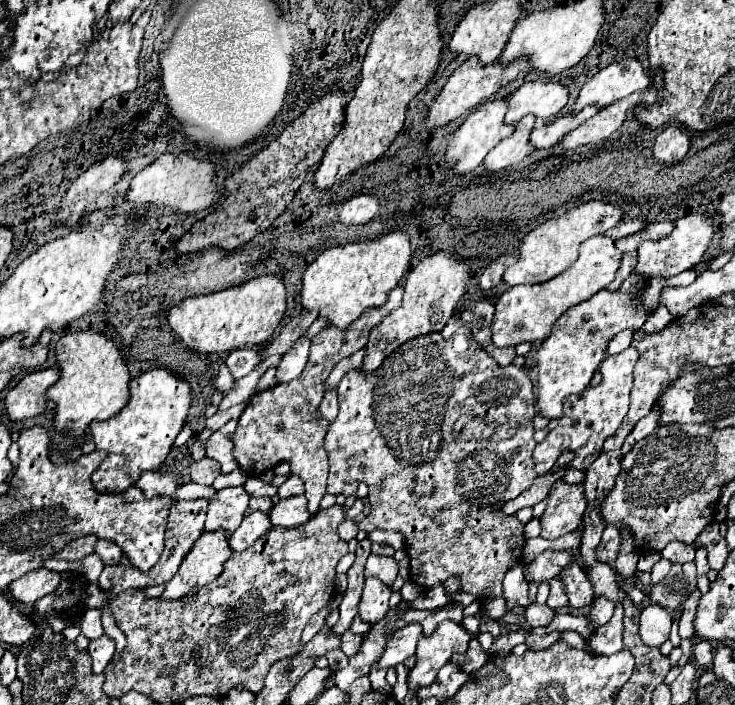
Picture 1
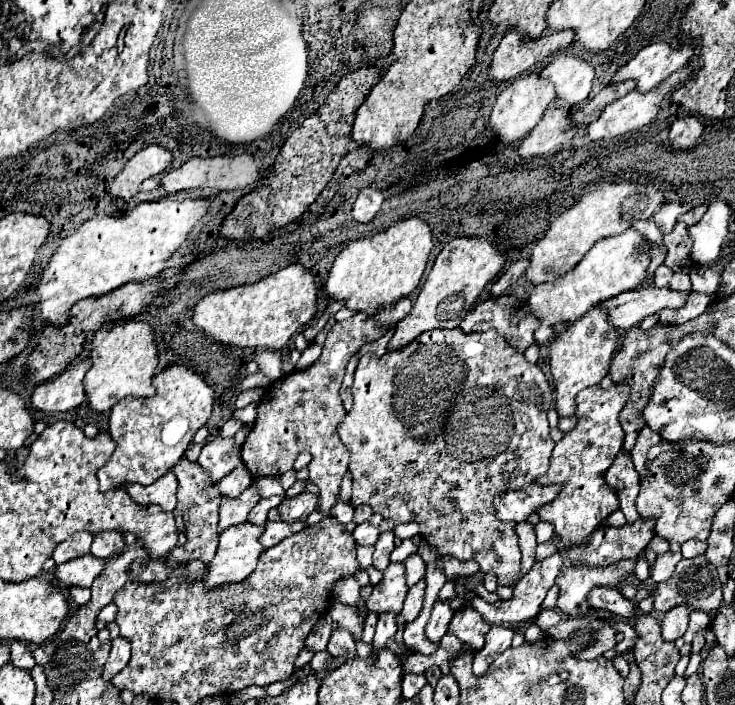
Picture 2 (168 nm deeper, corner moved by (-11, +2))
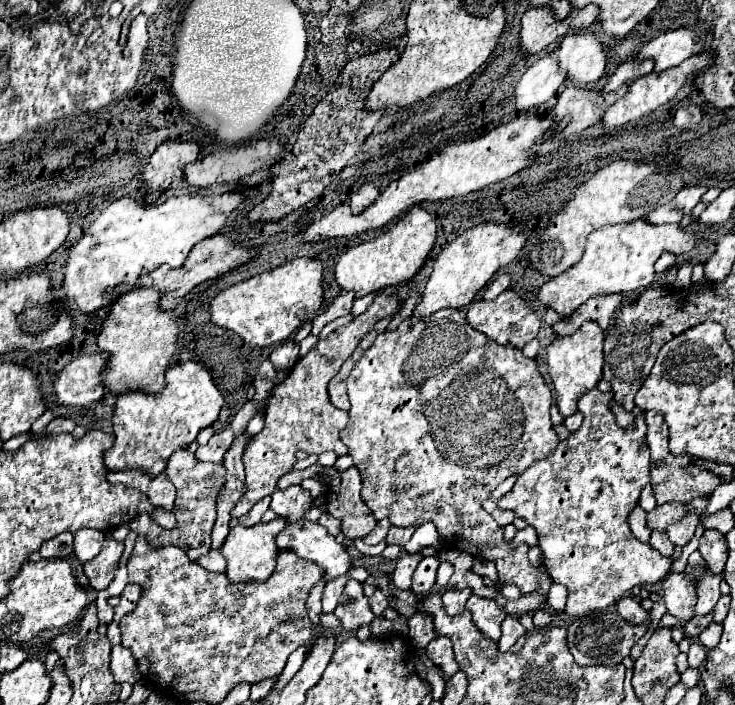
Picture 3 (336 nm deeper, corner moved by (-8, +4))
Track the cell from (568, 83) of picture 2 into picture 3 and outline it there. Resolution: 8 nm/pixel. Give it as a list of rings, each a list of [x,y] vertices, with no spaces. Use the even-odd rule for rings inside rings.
[[[593,32],[567,34],[557,48],[557,60],[559,60],[559,68],[567,72],[567,82],[579,88],[587,88],[595,84],[605,70],[605,54],[601,50],[601,42],[595,38]]]

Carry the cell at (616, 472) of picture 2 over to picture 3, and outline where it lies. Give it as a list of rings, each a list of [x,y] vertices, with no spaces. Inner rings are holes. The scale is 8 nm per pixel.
[[[611,402],[611,408],[613,408],[613,412],[615,412],[615,416],[617,416],[617,426],[621,426],[621,428],[631,428],[633,426],[633,420],[635,420],[635,414],[633,412],[625,412],[619,404],[615,404],[615,402]]]

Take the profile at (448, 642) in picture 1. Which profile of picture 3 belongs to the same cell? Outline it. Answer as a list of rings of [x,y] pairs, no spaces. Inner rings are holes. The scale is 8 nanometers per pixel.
[[[471,596],[465,604],[465,608],[471,612],[473,616],[473,624],[475,628],[479,628],[479,632],[497,642],[499,636],[501,636],[501,620],[507,616],[507,612],[495,602],[495,600],[489,600],[489,598],[479,598],[479,596]]]

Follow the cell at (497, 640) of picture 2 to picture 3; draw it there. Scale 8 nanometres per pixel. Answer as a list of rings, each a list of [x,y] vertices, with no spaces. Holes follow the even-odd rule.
[[[507,616],[507,618],[503,620],[503,624],[501,624],[501,640],[497,642],[497,654],[507,652],[507,650],[515,644],[515,640],[517,640],[519,636],[523,636],[523,634],[525,634],[525,628],[523,628],[523,624],[517,620],[517,616]]]

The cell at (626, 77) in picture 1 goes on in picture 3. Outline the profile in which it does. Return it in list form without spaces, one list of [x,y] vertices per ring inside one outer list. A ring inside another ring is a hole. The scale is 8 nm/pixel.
[[[667,30],[647,42],[641,52],[635,56],[637,60],[653,60],[655,68],[653,72],[659,74],[667,68],[679,66],[683,60],[687,60],[693,54],[699,54],[705,44],[705,34],[697,34],[693,30]]]

